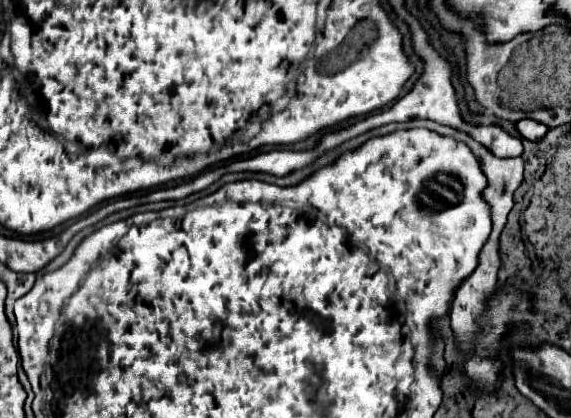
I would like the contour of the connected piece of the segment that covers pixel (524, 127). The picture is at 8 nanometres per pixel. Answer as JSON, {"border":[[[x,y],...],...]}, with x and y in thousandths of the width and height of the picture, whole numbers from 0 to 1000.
{"border":[[[928,282],[907,287],[904,306],[907,306],[907,316],[911,316],[918,330],[925,330],[925,335],[946,335],[946,330],[953,330],[956,316],[963,311],[956,297],[946,297],[946,292],[928,287]]]}

